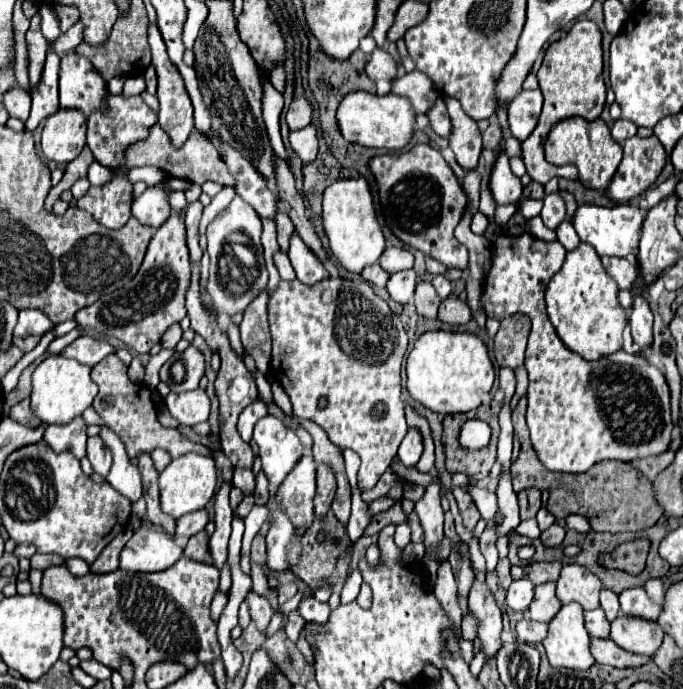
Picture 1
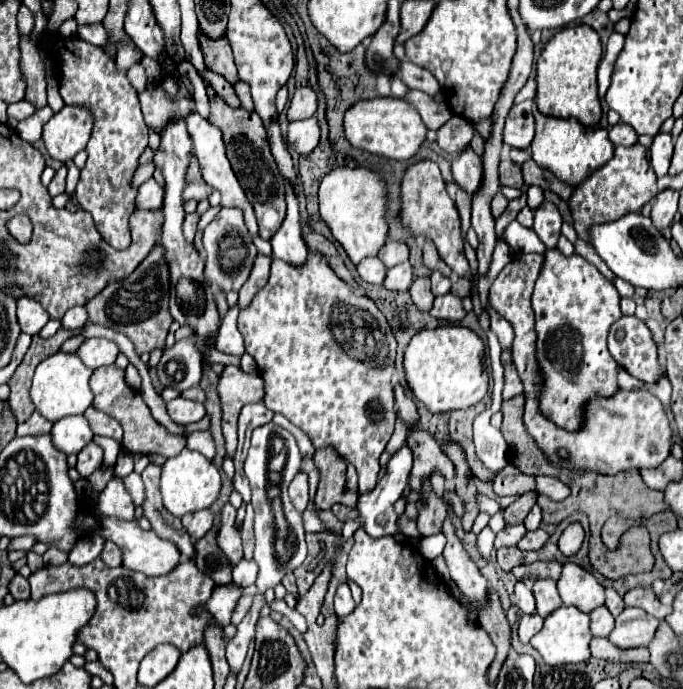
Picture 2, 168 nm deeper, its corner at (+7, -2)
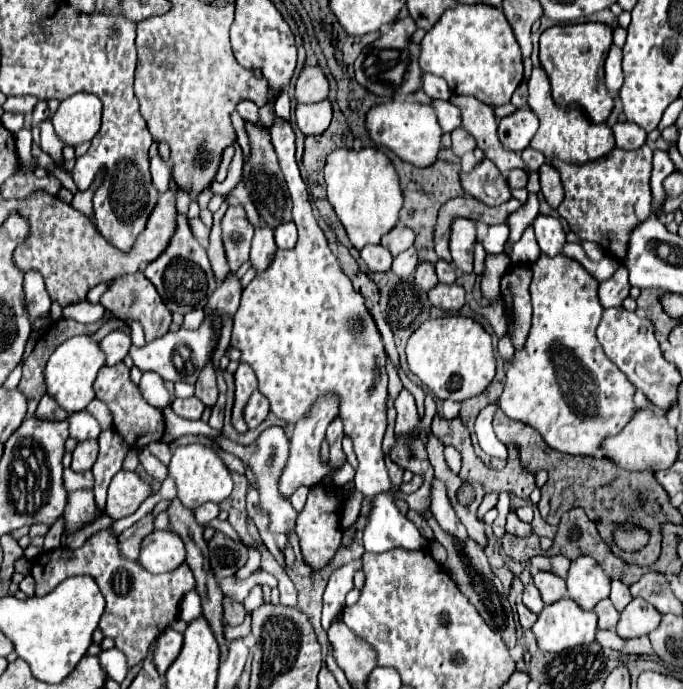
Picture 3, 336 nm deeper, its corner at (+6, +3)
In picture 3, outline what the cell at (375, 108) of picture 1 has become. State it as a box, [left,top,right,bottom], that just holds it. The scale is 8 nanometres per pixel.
[364,101,440,167]

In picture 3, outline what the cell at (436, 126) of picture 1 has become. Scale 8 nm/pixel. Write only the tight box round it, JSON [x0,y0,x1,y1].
[452,127,476,157]

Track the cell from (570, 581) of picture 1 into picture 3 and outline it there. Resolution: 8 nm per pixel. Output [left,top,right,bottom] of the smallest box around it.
[568,557,610,609]

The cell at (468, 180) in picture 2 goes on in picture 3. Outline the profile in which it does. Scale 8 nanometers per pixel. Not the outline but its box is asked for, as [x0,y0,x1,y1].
[460,159,510,207]

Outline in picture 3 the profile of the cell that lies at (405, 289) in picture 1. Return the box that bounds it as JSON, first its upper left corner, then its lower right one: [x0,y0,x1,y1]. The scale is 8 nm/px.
[392,247,418,279]

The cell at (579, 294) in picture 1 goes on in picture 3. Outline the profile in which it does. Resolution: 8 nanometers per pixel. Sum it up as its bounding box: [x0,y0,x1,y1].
[500,253,636,457]

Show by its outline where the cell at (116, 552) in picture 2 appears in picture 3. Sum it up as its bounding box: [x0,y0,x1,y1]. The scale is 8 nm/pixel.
[118,513,154,559]

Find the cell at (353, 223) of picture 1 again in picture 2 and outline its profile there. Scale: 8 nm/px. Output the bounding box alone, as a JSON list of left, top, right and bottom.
[319,166,387,264]

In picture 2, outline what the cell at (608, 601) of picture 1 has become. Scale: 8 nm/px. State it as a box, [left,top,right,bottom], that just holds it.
[605,588,625,616]

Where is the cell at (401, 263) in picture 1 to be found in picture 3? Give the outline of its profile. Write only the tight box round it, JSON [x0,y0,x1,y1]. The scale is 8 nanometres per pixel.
[382,227,414,257]

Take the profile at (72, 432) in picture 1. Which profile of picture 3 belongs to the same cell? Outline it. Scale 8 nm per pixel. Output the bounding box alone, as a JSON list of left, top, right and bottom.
[68,411,100,441]

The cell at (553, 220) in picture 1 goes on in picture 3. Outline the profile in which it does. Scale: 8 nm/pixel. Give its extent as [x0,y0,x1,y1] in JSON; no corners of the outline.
[532,215,566,255]

